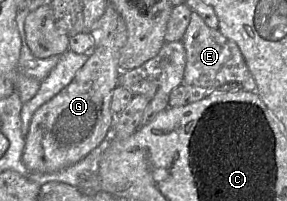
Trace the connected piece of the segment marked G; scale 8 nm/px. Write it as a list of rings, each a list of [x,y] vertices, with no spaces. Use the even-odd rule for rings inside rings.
[[[119,17],[112,46],[95,46],[85,64],[77,71],[73,80],[51,100],[43,104],[33,115],[26,135],[22,161],[29,172],[53,173],[67,168],[87,156],[112,134],[116,115],[111,110],[114,89],[119,85],[118,60],[127,40],[125,22]]]

